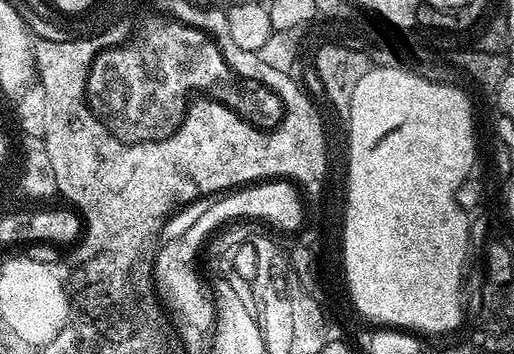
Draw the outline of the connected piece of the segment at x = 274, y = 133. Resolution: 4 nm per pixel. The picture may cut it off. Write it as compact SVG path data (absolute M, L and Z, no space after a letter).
M36 40L34 47L38 83L46 90L48 103L42 155L50 160L54 169L57 193L79 213L86 231L94 237L92 248L104 244L112 256L137 256L145 241L148 224L158 218L171 217L172 204L188 204L203 196L212 198L253 182L276 178L280 172L292 172L289 181L300 176L296 184L301 180L312 180L312 184L316 184L320 168L328 168L328 156L320 156L320 144L316 144L316 136L322 132L316 132L312 120L304 120L304 124L296 124L296 128L288 128L288 124L271 130L255 128L243 120L239 111L211 98L193 99L184 110L184 121L169 135L170 139L176 140L176 148L164 144L164 152L112 152L112 144L117 144L119 138L94 115L87 99L81 96L80 88L64 80L64 56L80 56L80 52L72 52L72 41Z

